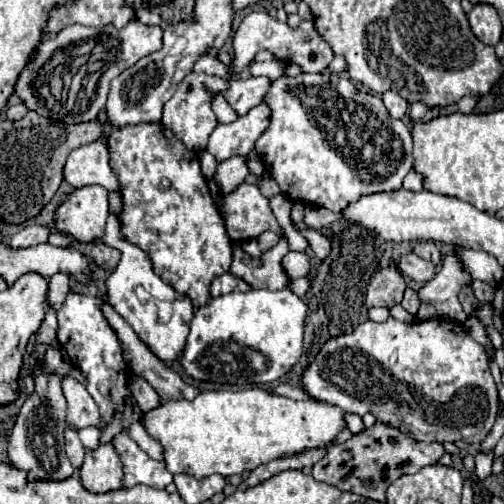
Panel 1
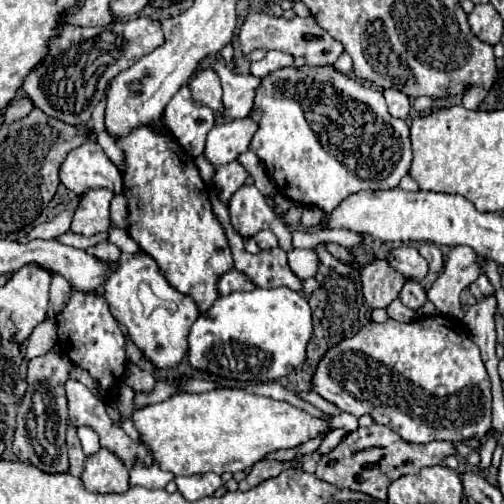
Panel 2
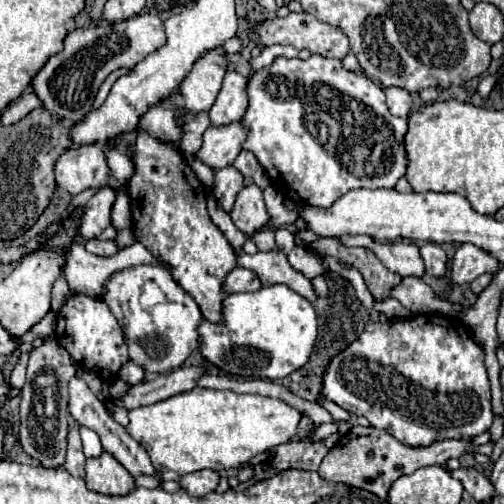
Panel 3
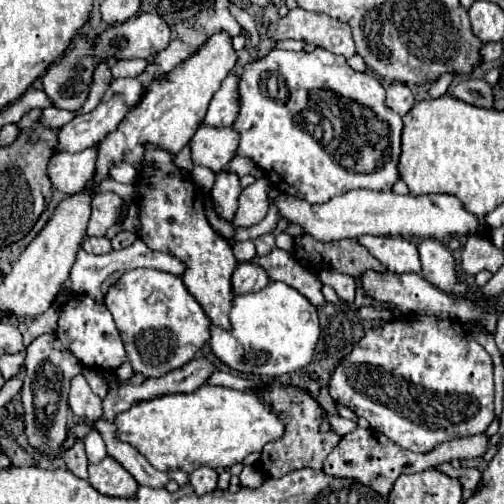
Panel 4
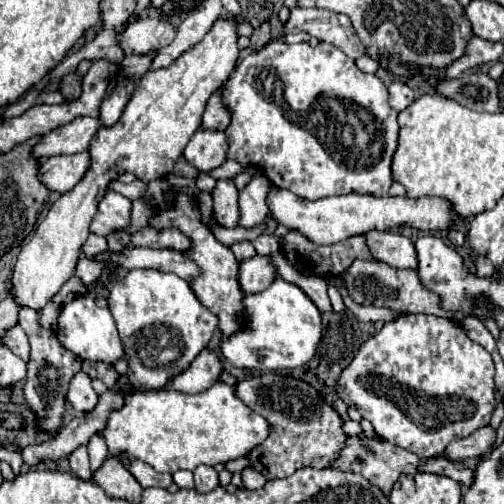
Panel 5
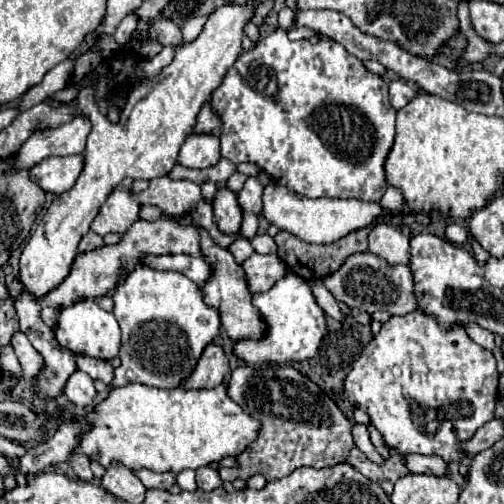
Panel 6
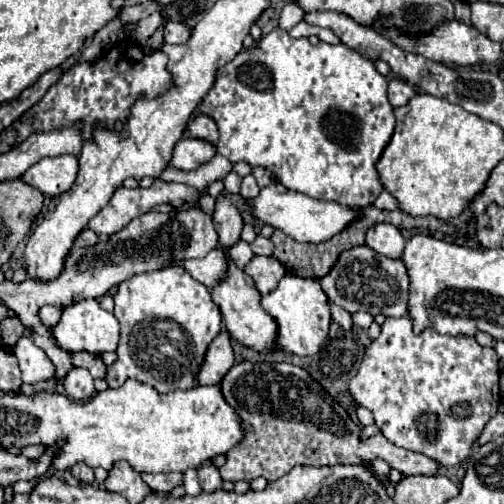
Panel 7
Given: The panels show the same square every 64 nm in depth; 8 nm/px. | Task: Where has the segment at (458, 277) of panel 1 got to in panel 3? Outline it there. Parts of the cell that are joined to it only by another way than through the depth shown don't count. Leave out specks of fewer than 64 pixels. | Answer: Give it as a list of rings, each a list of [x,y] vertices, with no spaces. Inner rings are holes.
[[[466,242],[456,248],[456,254],[452,258],[452,282],[464,284],[472,282],[484,272],[496,274],[500,268],[500,260],[496,260],[490,252],[484,252],[482,248]]]

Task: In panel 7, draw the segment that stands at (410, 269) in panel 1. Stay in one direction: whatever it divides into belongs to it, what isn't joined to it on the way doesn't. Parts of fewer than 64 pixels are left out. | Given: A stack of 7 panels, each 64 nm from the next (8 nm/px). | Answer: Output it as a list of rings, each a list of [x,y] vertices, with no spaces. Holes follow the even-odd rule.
[[[378,222],[366,232],[366,246],[388,258],[402,258],[404,244],[406,240],[400,234],[400,230],[386,222]]]

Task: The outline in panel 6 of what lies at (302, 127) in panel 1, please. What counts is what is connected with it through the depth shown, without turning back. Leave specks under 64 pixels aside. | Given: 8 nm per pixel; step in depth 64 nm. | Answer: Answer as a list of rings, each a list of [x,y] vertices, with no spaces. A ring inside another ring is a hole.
[[[278,28],[270,36],[262,38],[248,52],[238,56],[234,66],[228,68],[222,84],[212,92],[210,106],[222,120],[222,136],[220,136],[222,156],[232,160],[234,164],[240,164],[240,162],[256,164],[260,170],[266,170],[272,176],[272,180],[284,184],[288,190],[292,190],[296,194],[302,194],[308,198],[320,198],[320,196],[336,198],[338,196],[338,198],[358,198],[358,200],[366,200],[366,202],[378,202],[380,196],[388,188],[386,174],[384,174],[384,162],[386,162],[386,156],[394,144],[394,118],[396,118],[394,116],[396,112],[388,102],[388,84],[382,80],[382,76],[366,70],[362,60],[348,54],[346,48],[338,42],[322,42],[320,40],[316,46],[312,46],[308,40],[290,42],[286,32],[282,28]]]

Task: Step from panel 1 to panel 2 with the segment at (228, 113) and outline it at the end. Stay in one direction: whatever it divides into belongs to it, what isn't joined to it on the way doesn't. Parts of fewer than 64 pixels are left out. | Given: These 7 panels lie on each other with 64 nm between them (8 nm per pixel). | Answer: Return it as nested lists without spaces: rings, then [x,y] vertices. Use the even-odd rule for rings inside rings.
[[[200,68],[194,72],[194,78],[190,80],[190,92],[196,104],[208,106],[212,110],[222,110],[222,86],[212,68]]]

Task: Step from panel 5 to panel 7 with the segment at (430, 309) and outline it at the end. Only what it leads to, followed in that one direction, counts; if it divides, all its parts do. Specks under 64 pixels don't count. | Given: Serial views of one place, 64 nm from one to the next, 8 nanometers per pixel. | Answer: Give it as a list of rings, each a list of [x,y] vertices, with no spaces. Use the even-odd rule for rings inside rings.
[[[366,244],[344,250],[332,270],[324,278],[320,278],[320,284],[328,298],[334,304],[340,304],[350,314],[360,310],[372,316],[384,314],[394,318],[408,314],[408,274],[404,262],[380,256],[378,252],[372,252],[372,248],[368,248]]]

